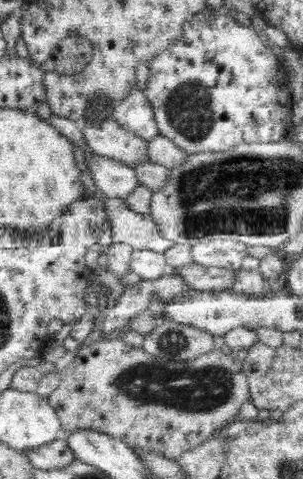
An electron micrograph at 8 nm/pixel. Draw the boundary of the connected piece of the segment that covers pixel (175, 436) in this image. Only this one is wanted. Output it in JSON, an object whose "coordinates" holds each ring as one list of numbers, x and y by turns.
{"coordinates":[[102,337,81,343,70,365,60,374,61,383,48,399,61,420,64,437,81,430,94,431,121,440,136,451,156,452,174,461,178,461,186,451,205,443,217,430,234,422,242,405,251,399,243,361,233,359,226,349,206,352,196,359,166,361,150,355,143,347,128,345,123,338]]}

